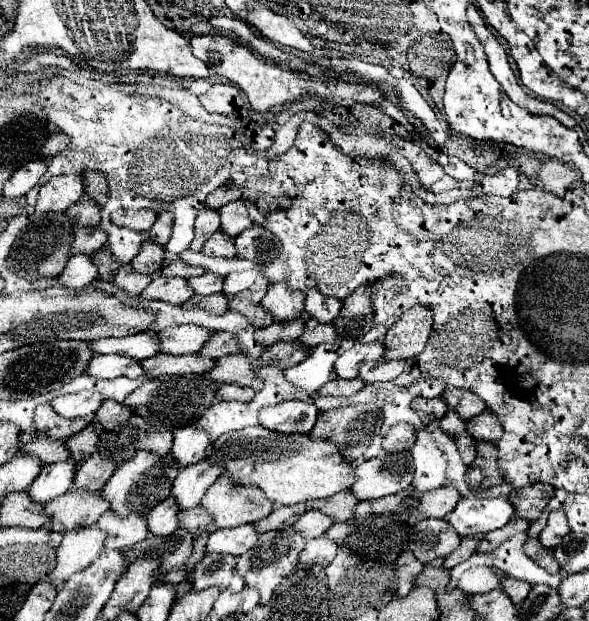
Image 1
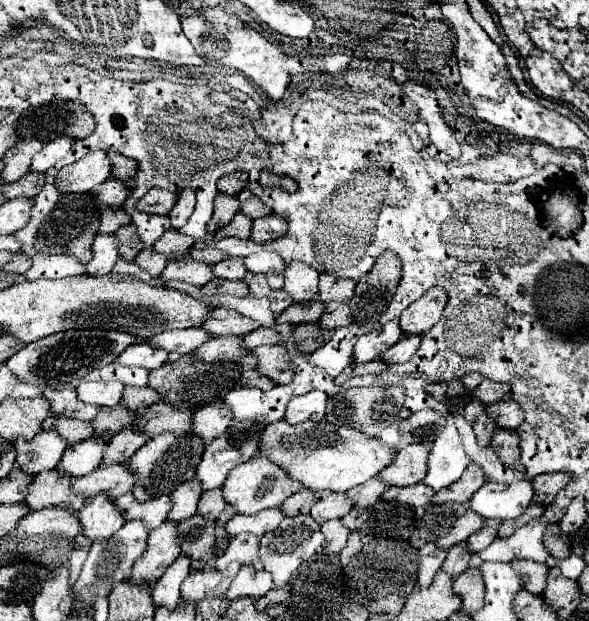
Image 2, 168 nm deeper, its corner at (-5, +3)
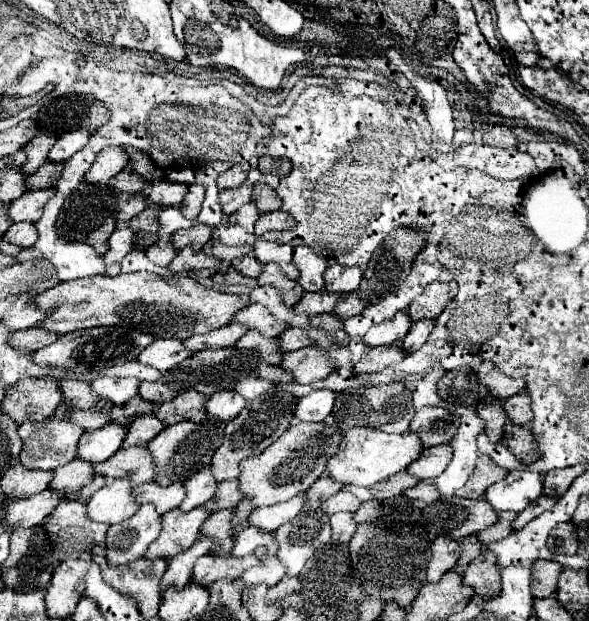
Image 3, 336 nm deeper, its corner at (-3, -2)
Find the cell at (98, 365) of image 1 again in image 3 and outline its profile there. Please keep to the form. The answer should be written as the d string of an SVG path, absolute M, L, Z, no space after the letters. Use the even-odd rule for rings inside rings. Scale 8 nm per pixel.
M158 339L156 343L152 343L140 353L138 361L150 367L156 367L158 371L168 371L180 361L192 357L194 353L196 351L188 349L180 339Z

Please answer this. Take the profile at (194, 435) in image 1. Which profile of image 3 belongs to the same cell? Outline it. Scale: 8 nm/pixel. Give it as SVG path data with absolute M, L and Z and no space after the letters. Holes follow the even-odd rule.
M218 391L208 399L208 415L220 421L234 419L246 405L246 399L236 391Z

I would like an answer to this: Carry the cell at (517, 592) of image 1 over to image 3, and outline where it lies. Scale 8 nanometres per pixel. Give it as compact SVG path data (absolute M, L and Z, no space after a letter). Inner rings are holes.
M536 561L534 573L532 573L532 593L536 599L552 597L556 593L558 575L562 571L562 565L556 561Z

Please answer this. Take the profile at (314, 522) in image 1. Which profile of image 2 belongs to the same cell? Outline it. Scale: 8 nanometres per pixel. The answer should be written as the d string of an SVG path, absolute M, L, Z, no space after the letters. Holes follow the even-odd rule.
M326 494L322 496L310 510L310 516L322 524L330 518L344 518L352 510L352 502L346 498L346 494Z

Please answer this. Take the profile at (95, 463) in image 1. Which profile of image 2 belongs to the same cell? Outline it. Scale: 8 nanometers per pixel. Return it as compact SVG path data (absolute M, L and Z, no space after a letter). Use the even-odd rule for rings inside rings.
M124 428L122 432L118 432L106 446L104 450L104 458L100 462L100 468L106 468L110 464L126 464L132 454L146 442L148 438L144 434L138 434L130 428Z

